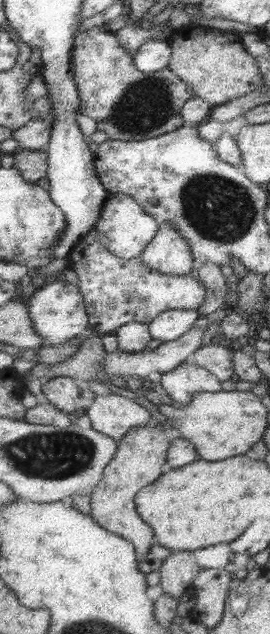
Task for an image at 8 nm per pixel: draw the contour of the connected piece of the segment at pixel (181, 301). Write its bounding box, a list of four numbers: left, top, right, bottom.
[68,229,208,336]

